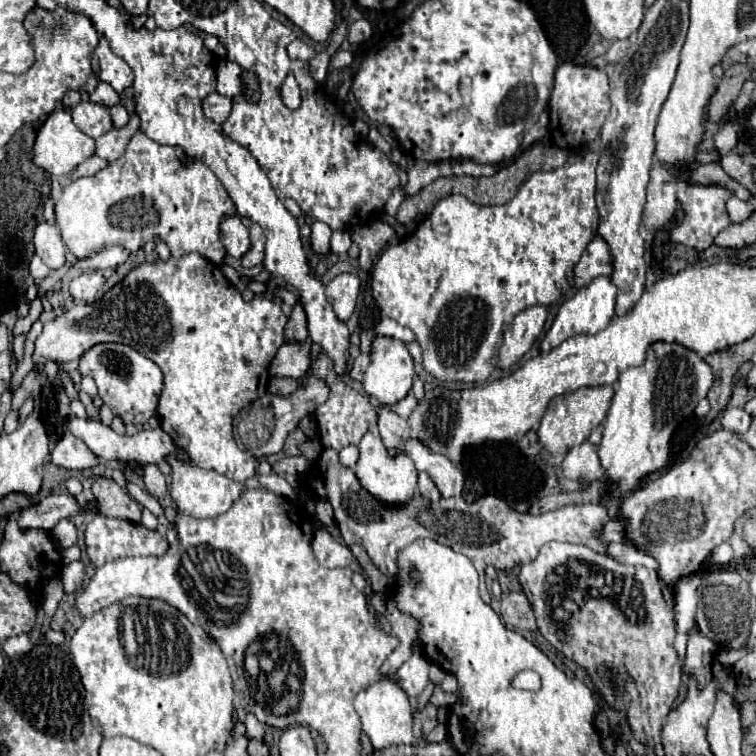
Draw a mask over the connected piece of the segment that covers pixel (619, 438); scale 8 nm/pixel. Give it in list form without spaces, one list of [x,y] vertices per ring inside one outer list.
[[[655,342],[647,350],[647,360],[643,366],[627,368],[617,378],[617,390],[613,394],[605,430],[599,444],[601,466],[605,468],[605,476],[613,482],[611,492],[603,498],[603,504],[609,510],[611,520],[603,526],[601,538],[607,544],[607,552],[621,564],[645,566],[657,570],[657,560],[637,550],[625,538],[625,524],[617,518],[619,500],[629,496],[639,488],[641,480],[655,470],[661,470],[669,462],[669,442],[677,424],[693,414],[699,400],[707,396],[707,390],[713,384],[711,366],[689,348],[681,344],[663,344]]]

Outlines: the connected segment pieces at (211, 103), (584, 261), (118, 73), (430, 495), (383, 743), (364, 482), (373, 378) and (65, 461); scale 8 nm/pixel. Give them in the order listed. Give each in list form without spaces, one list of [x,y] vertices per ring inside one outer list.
[[[211,92],[203,100],[203,114],[213,122],[223,124],[231,114],[231,98],[225,98],[225,96],[217,94],[217,92]]]
[[[595,238],[585,248],[579,264],[575,264],[575,288],[583,288],[591,284],[599,276],[609,276],[611,268],[611,254],[603,238]]]
[[[103,36],[99,38],[99,44],[93,52],[91,66],[93,66],[93,72],[99,76],[99,80],[111,84],[117,92],[123,92],[133,84],[133,70],[123,58],[113,54],[113,50],[109,48]]]
[[[419,472],[419,492],[421,492],[421,496],[423,498],[427,498],[427,500],[439,500],[441,498],[441,494],[439,494],[439,490],[435,488],[435,484],[433,484],[433,480],[425,474],[425,472]]]
[[[381,678],[367,690],[355,696],[355,710],[361,718],[361,728],[369,736],[373,748],[387,748],[391,744],[413,744],[413,712],[407,694],[393,682],[393,678]]]
[[[367,432],[359,442],[359,460],[353,468],[359,484],[371,492],[377,500],[383,500],[383,504],[407,504],[417,488],[417,470],[413,460],[403,452],[395,458],[387,454],[387,448],[383,446],[383,440],[375,432]]]
[[[377,336],[373,340],[371,364],[369,364],[369,368],[365,372],[365,378],[363,378],[363,388],[371,398],[375,398],[379,404],[387,404],[387,406],[403,400],[411,390],[413,374],[415,374],[413,358],[407,352],[405,342],[393,340],[393,338],[383,338],[383,336]]]
[[[65,432],[59,442],[51,450],[53,464],[63,466],[67,470],[87,470],[99,464],[97,456],[83,444],[83,440],[75,438],[73,434]]]

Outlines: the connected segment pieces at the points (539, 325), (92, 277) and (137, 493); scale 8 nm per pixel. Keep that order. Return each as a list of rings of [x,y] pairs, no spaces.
[[[535,304],[519,312],[513,322],[507,326],[503,344],[499,350],[499,368],[507,368],[517,362],[541,334],[547,318],[547,306]]]
[[[85,272],[77,278],[71,280],[69,284],[69,292],[75,300],[83,300],[83,302],[93,302],[95,294],[99,292],[99,288],[103,286],[105,278],[99,272]]]
[[[127,484],[127,492],[143,506],[143,508],[147,508],[147,510],[151,510],[155,516],[161,516],[163,514],[163,508],[161,508],[161,504],[159,504],[159,500],[155,498],[155,496],[151,496],[151,494],[147,494],[145,490],[141,490],[137,484]]]

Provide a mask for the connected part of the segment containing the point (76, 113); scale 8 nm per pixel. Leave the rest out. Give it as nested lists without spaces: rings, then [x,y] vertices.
[[[79,102],[71,114],[73,114],[75,126],[91,138],[99,138],[113,128],[109,110],[95,102]]]

